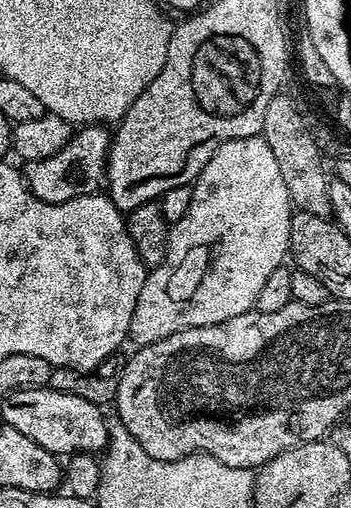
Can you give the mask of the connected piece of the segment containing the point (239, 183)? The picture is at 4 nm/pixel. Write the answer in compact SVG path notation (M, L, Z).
M261 135L224 141L194 180L190 193L186 215L175 223L173 220L170 227L164 261L147 274L144 289L140 289L140 297L136 297L128 339L138 347L147 347L184 329L220 325L220 321L232 321L232 317L240 317L240 313L253 311L260 288L277 267L287 262L292 204L280 165L276 165L276 156Z

